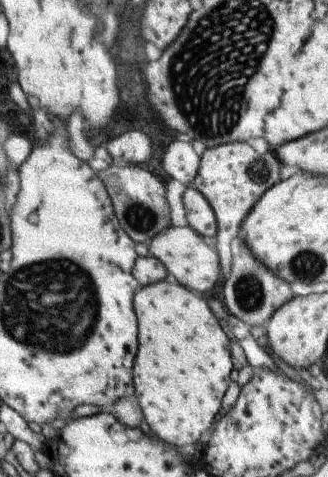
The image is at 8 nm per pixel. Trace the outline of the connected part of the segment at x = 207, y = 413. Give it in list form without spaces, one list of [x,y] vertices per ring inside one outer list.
[[[172,278],[144,286],[137,292],[135,299],[140,323],[140,349],[134,368],[136,396],[153,435],[172,446],[198,444],[199,439],[211,429],[213,419],[221,411],[223,397],[231,387],[231,373],[234,373],[231,359],[232,339],[223,331],[219,319],[213,315],[206,300]]]

